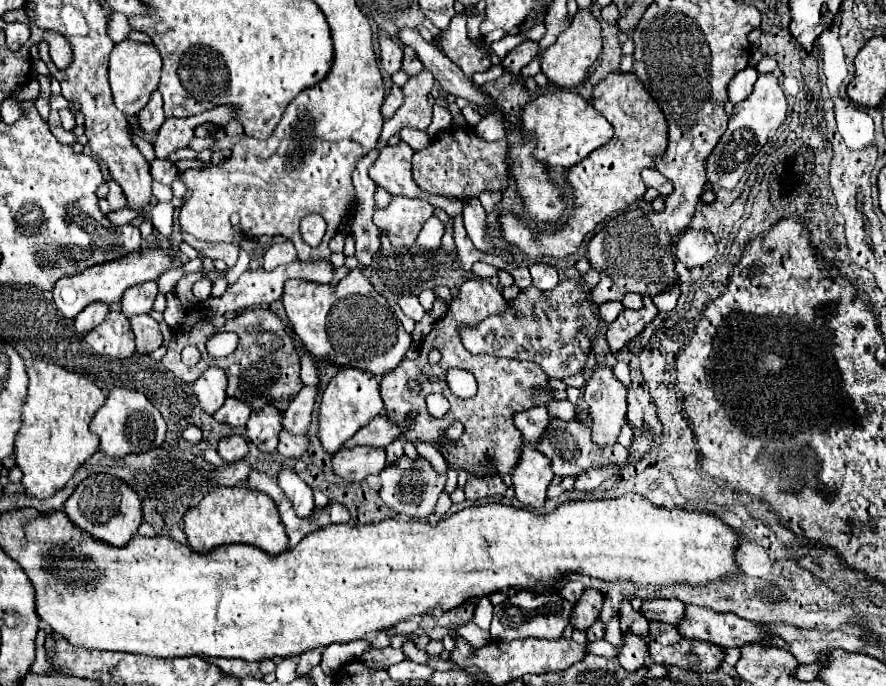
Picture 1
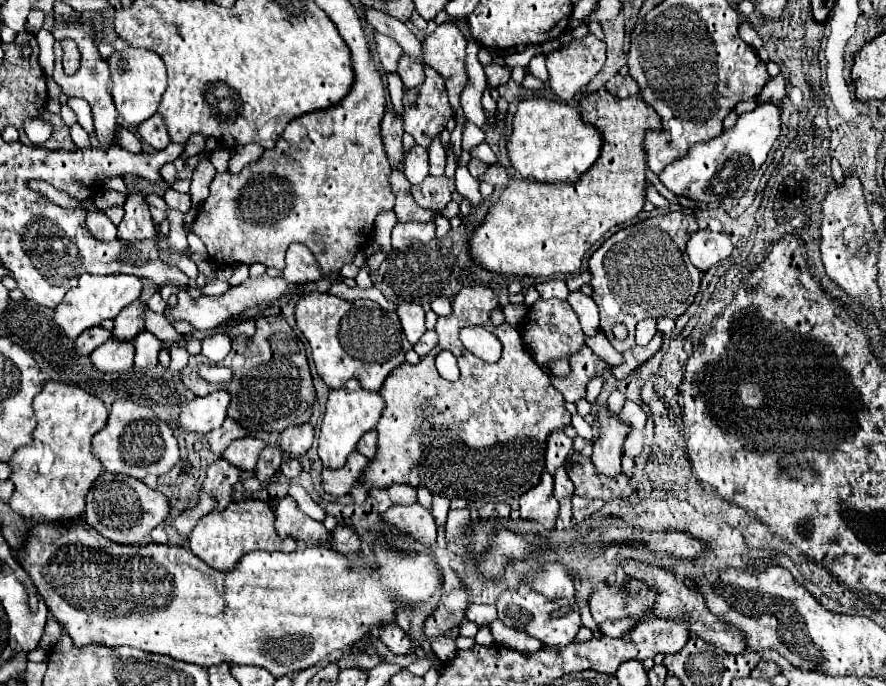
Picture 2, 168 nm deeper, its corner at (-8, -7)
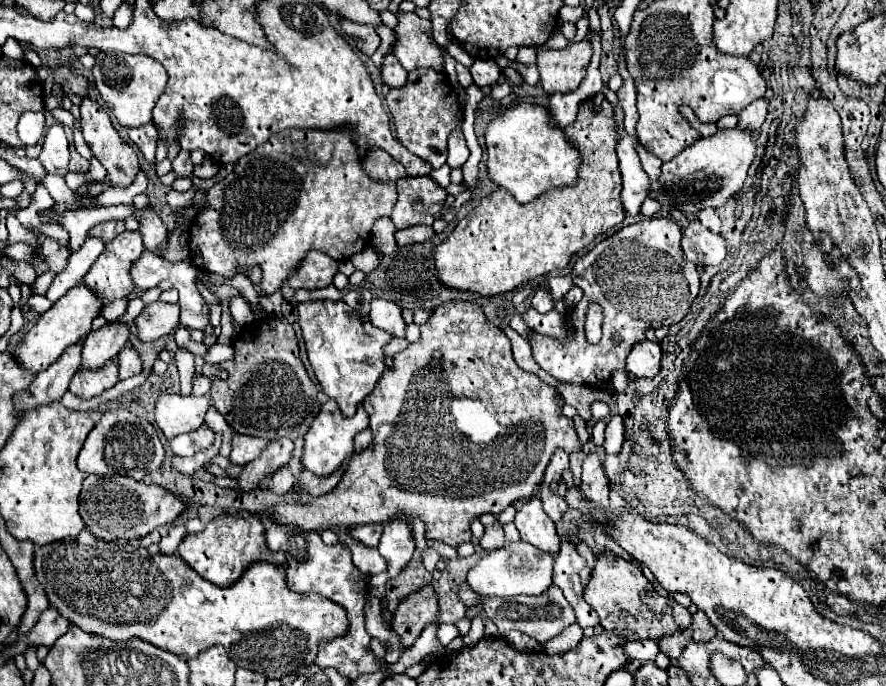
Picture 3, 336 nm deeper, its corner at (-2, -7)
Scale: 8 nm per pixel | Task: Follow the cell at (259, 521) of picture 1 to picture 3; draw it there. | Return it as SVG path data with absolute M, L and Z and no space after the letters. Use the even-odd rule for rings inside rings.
M251 513L243 515L243 517L219 515L211 523L207 523L203 531L185 535L185 539L179 545L179 557L183 561L187 561L203 579L207 579L219 587L233 585L243 575L243 571L255 561L269 561L269 563L277 563L277 565L285 563L285 553L271 551L267 547L263 521Z

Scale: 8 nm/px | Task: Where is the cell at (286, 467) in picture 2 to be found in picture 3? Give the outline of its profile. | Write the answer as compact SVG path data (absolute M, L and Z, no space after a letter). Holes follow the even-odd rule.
M285 465L285 467L281 467L281 469L277 469L275 473L273 473L273 477L269 479L269 483L267 483L267 487L273 491L273 493L289 493L291 489L293 489L293 483L295 483L295 477L293 477L293 473L291 473L291 469Z

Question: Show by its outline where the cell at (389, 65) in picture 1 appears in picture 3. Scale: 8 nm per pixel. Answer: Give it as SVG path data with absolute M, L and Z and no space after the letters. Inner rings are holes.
M341 19L341 25L343 25L343 31L353 37L355 45L359 51L363 51L365 55L373 55L381 43L377 31L373 27L367 27L367 25L359 25L359 23L351 23L347 19Z

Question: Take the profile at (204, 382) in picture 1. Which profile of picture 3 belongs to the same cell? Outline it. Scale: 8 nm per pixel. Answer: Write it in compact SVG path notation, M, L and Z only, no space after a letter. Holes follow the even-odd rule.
M161 395L155 403L157 427L167 435L167 439L177 437L187 431L195 431L205 423L205 413L209 409L209 399L203 397L183 397L183 395Z

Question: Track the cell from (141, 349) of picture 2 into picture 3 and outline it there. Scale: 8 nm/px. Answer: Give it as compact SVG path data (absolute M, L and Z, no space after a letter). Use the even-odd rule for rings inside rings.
M125 347L119 355L119 379L127 379L127 377L133 377L137 373L141 373L143 369L143 361L141 361L141 355L137 349L133 347Z

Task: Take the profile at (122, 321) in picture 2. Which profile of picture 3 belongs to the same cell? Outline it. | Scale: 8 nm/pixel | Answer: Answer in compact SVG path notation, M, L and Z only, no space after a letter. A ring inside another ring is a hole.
M107 323L105 327L91 331L83 343L83 369L97 369L105 361L117 357L129 339L127 323Z

